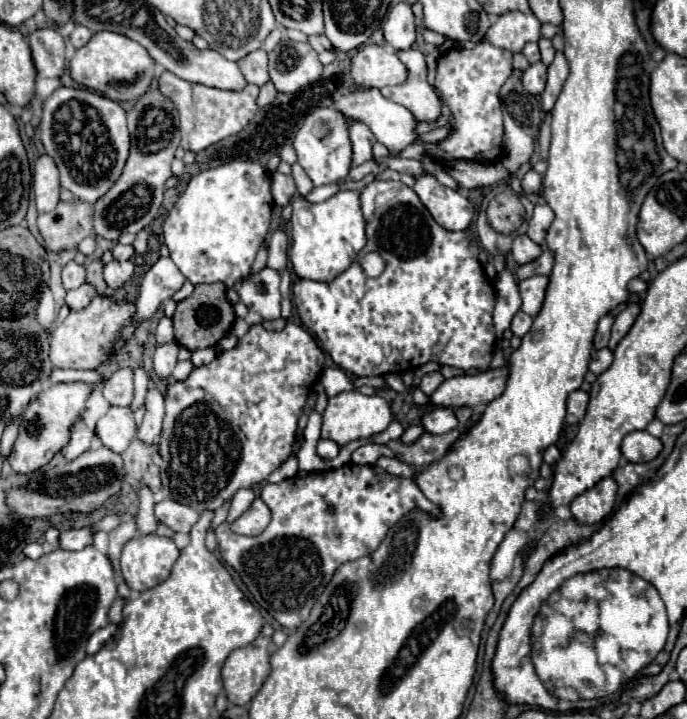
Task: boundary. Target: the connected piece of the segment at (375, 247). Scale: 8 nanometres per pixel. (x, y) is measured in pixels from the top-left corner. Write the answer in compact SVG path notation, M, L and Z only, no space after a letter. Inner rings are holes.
M374 180L364 186L360 192L360 206L366 218L368 242L352 266L332 282L298 280L292 286L302 326L342 370L356 376L402 374L432 360L462 370L488 370L496 342L492 326L496 294L478 262L478 240L472 228L462 232L444 230L436 224L412 188L392 180ZM368 252L378 252L386 262L378 278L368 278L360 266Z

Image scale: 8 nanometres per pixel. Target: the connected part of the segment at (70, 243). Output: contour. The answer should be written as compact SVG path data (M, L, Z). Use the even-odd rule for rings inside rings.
M60 202L56 210L38 216L38 228L48 250L74 250L92 234L92 204Z

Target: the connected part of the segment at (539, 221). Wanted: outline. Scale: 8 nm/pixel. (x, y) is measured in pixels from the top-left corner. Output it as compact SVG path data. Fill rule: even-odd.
M536 204L534 208L534 216L528 224L528 236L536 242L536 244L544 244L544 236L546 230L550 228L550 222L554 222L554 212L550 210L548 204Z

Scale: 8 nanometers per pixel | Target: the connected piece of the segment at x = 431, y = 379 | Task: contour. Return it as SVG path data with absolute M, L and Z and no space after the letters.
M430 372L430 374L426 374L424 378L422 378L422 384L420 384L420 388L422 388L422 392L424 394L432 394L440 384L444 382L444 376L440 374L440 372Z

